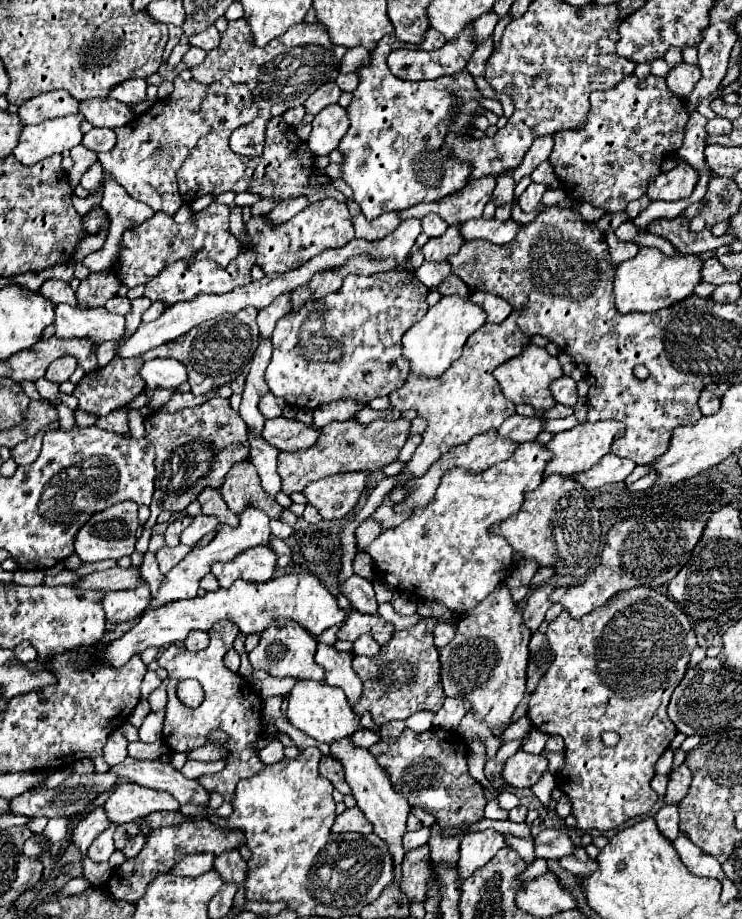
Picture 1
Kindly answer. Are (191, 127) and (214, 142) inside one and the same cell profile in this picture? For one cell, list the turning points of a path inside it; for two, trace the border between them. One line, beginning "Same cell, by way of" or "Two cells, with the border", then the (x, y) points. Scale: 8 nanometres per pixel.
Two cells, with the border (191, 151), (197, 145), (197, 141), (202, 136), (209, 134), (210, 131), (209, 124), (202, 120), (201, 110)

